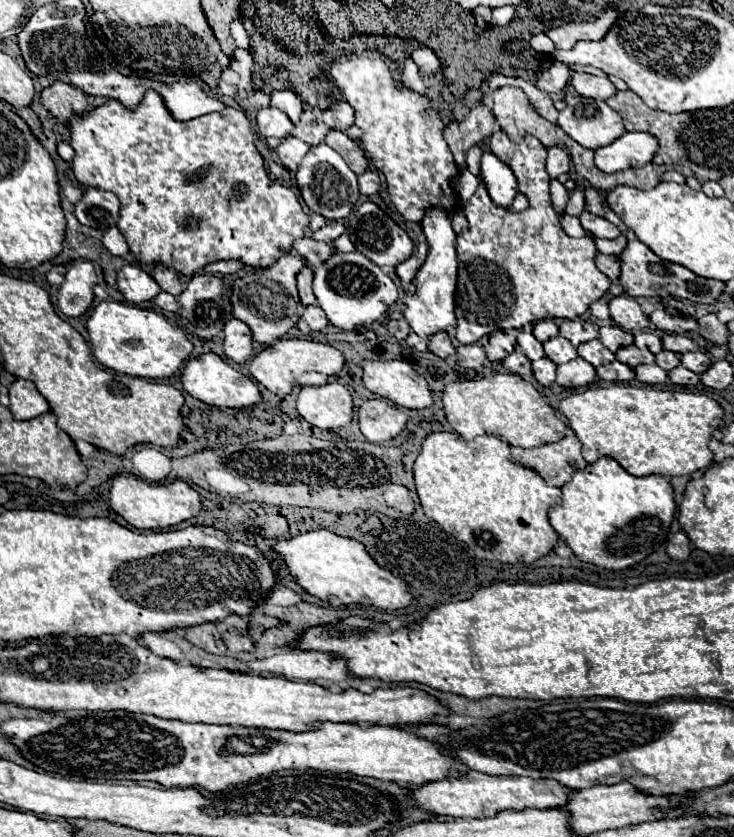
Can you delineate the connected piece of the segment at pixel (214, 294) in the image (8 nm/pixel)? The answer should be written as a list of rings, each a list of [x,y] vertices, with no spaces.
[[[195,274],[187,288],[177,296],[181,304],[181,322],[185,324],[185,330],[199,336],[201,340],[211,340],[215,338],[227,320],[233,318],[231,314],[231,300],[225,294],[223,280],[213,274]]]

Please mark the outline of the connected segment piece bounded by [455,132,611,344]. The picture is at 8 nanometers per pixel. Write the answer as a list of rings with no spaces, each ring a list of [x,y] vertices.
[[[495,132],[489,140],[489,152],[499,160],[509,164],[513,170],[521,194],[529,200],[525,212],[485,212],[485,206],[465,206],[465,216],[469,230],[457,236],[457,256],[459,256],[459,282],[455,296],[455,316],[457,316],[457,340],[461,344],[473,344],[479,338],[509,328],[523,328],[525,324],[543,318],[567,318],[573,320],[589,310],[589,306],[603,298],[611,286],[611,280],[595,266],[597,246],[593,238],[571,238],[563,232],[557,214],[553,212],[549,200],[549,174],[545,172],[545,146],[531,134],[523,142],[515,144],[507,134]]]

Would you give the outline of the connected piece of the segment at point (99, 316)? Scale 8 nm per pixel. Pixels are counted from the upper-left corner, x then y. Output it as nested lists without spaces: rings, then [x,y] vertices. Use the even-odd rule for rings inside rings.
[[[115,300],[99,302],[93,308],[87,320],[87,332],[97,362],[105,368],[111,368],[127,376],[153,380],[169,378],[181,368],[183,360],[193,352],[193,344],[187,340],[185,332],[181,328],[171,326],[163,314]]]

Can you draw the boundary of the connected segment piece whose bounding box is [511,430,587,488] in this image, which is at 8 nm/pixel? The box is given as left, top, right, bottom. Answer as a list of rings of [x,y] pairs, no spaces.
[[[569,430],[563,440],[539,448],[511,448],[513,460],[535,470],[549,486],[563,486],[575,468],[585,468],[581,456],[581,442]]]

